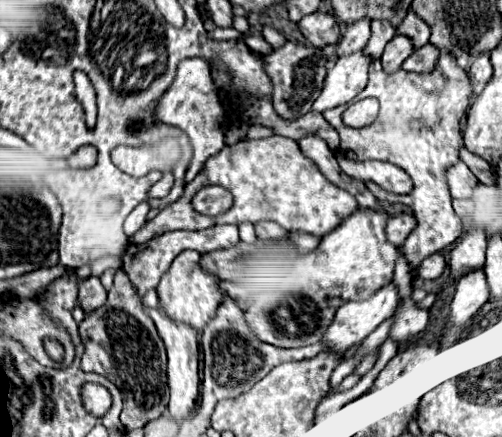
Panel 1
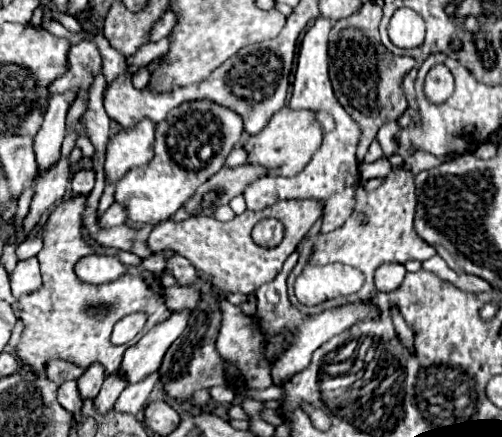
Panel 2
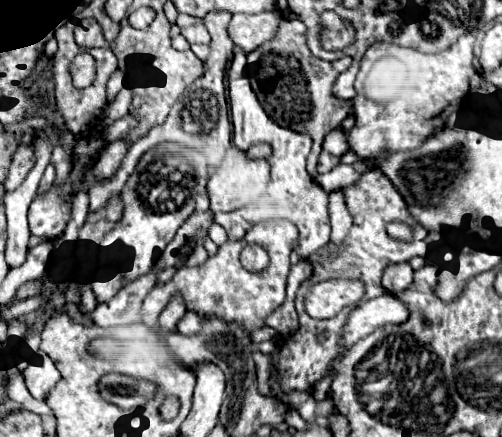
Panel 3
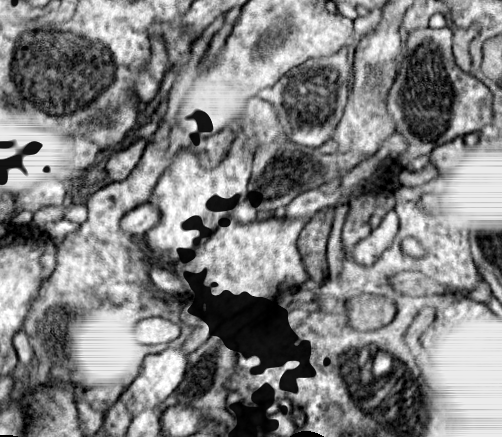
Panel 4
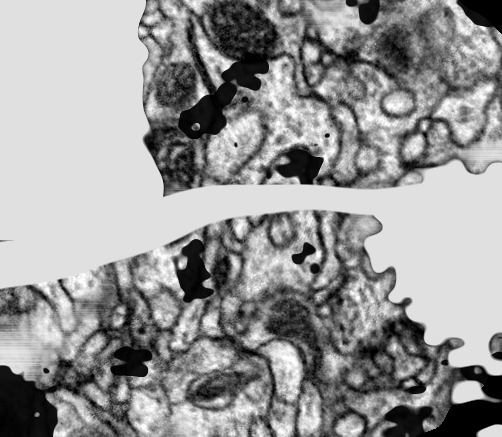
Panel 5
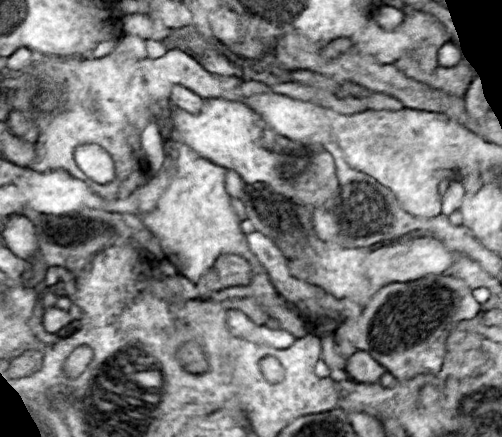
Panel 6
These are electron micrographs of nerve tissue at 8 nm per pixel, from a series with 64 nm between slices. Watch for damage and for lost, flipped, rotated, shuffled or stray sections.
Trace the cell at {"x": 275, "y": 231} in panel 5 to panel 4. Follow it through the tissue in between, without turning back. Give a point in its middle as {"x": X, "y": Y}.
{"x": 312, "y": 241}

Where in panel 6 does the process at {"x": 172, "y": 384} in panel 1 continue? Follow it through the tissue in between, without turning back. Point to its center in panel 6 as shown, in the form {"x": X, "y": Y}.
{"x": 406, "y": 261}

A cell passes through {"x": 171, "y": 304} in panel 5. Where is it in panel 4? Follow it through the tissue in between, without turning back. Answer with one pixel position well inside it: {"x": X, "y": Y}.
{"x": 142, "y": 219}

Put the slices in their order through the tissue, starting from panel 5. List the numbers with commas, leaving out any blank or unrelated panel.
5, 3, 2, 1, 6, 4

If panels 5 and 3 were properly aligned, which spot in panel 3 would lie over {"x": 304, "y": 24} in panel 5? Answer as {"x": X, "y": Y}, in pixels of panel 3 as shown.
{"x": 342, "y": 115}

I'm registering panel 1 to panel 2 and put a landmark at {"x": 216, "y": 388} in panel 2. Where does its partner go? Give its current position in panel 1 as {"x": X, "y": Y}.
{"x": 258, "y": 52}

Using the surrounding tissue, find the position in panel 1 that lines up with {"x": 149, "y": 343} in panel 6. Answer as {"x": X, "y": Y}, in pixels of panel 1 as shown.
{"x": 166, "y": 89}

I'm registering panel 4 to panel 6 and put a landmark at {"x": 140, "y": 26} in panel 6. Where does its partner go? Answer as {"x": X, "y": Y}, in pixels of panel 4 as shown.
{"x": 48, "y": 216}

